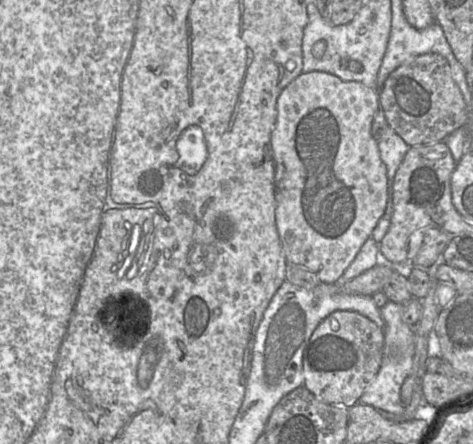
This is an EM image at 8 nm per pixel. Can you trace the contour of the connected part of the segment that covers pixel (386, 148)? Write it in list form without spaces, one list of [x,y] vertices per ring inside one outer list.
[[[390,127],[385,129],[377,143],[381,160],[387,169],[390,192],[396,171],[411,147]]]

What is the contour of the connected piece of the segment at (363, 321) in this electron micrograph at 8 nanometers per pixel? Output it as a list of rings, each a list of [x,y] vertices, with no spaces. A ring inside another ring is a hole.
[[[335,311],[314,330],[303,357],[303,386],[319,400],[351,408],[377,376],[384,357],[384,328],[354,311]]]

